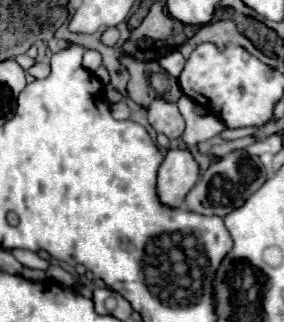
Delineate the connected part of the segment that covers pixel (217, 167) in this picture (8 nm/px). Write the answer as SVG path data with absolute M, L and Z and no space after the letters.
M232 150L218 160L214 160L196 186L186 196L186 208L206 216L220 216L224 218L234 208L240 208L262 184L266 182L266 172L260 170L260 160L246 150Z

